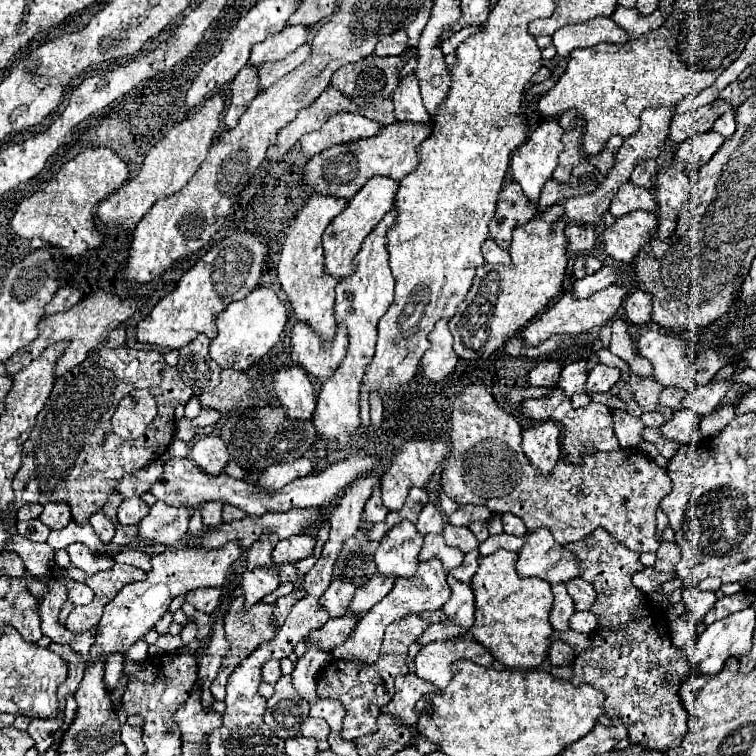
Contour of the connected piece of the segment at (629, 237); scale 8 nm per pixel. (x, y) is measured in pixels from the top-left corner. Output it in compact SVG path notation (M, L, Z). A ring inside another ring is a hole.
M630 212L626 216L620 216L614 220L612 226L606 226L604 232L602 232L602 238L604 238L604 250L610 258L618 260L618 262L632 262L634 256L640 252L640 250L648 250L648 242L652 238L652 232L656 228L658 220L656 220L656 214L654 212Z

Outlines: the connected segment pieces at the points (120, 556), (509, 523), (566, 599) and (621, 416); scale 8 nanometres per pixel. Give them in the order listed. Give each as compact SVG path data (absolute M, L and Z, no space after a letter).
M131 549L126 552L118 552L114 554L116 563L132 564L136 568L142 568L144 572L150 570L150 556L142 550Z
M504 514L502 524L504 524L506 534L514 534L514 536L524 536L526 534L526 524L516 514Z
M554 584L552 592L554 592L554 606L552 606L552 612L550 612L552 628L556 632L568 632L570 630L570 618L576 612L574 602L572 602L564 584Z
M616 410L614 412L614 430L616 430L616 438L622 448L638 448L642 442L644 424L640 422L640 418L630 416L626 410Z

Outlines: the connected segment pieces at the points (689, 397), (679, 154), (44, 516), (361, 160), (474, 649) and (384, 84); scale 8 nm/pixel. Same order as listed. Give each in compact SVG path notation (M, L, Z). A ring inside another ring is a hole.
M734 376L716 380L716 382L708 382L704 386L698 386L694 392L686 392L682 404L684 404L684 408L694 410L698 416L708 416L710 412L714 412L718 408L720 400L726 396L726 392L732 388L732 384L734 384Z
M704 132L702 136L696 136L692 140L684 140L682 144L678 144L674 158L682 160L686 164L686 174L694 180L700 166L706 164L714 152L718 150L718 146L724 142L724 138L716 132Z
M52 502L52 504L46 504L42 514L40 514L40 520L52 528L52 530L60 530L60 528L66 528L66 524L72 520L70 516L70 508L66 508L66 504L62 502Z
M394 122L390 126L384 126L376 136L338 144L334 148L322 150L318 156L310 158L302 172L302 186L298 186L300 204L306 204L306 200L312 194L322 196L336 196L344 200L352 200L352 196L360 190L360 186L366 184L372 176L390 176L394 180L402 180L410 170L416 168L416 148L430 136L432 126L430 124L416 124L416 122Z
M452 638L424 646L414 658L414 666L416 666L416 674L422 680L432 682L442 690L450 682L452 676L450 666L456 660L472 660L480 666L490 666L494 658L486 648L482 648L482 644L474 640Z
M368 56L366 60L346 64L338 72L334 72L330 86L342 92L346 98L354 100L358 108L372 106L386 98L392 98L400 82L398 74L402 66L404 62L400 56Z

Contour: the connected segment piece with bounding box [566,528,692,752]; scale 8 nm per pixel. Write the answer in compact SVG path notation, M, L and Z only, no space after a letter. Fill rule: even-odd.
M600 528L578 544L566 544L566 548L582 562L580 578L590 582L598 592L590 612L600 620L592 632L592 646L574 658L572 684L590 684L604 692L604 712L613 725L628 726L630 744L656 752L678 746L688 726L688 712L682 708L678 688L682 676L690 676L692 672L684 650L676 650L670 642L664 610L642 600L642 592L630 580L634 572L644 570L638 554L618 544L618 540Z

